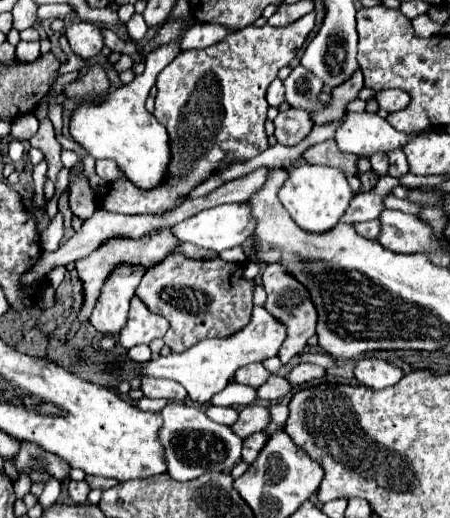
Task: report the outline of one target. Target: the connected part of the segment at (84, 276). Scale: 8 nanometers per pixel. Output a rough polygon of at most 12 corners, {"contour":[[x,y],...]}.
{"contour":[[170,230],[144,240],[110,240],[76,260],[86,302],[92,312],[100,284],[120,262],[152,268],[178,244]]}

